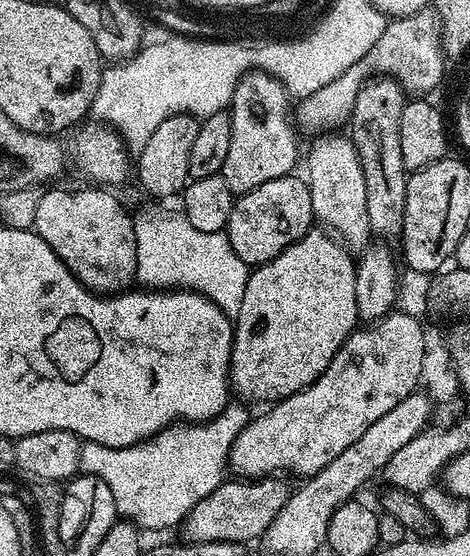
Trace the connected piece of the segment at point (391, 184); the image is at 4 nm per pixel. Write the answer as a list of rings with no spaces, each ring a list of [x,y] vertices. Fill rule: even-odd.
[[[372,78],[360,87],[350,121],[350,139],[358,150],[362,174],[366,177],[366,214],[370,218],[373,237],[392,242],[404,231],[406,186],[409,173],[402,162],[402,142],[398,130],[402,126],[402,110],[406,93],[395,78]]]

